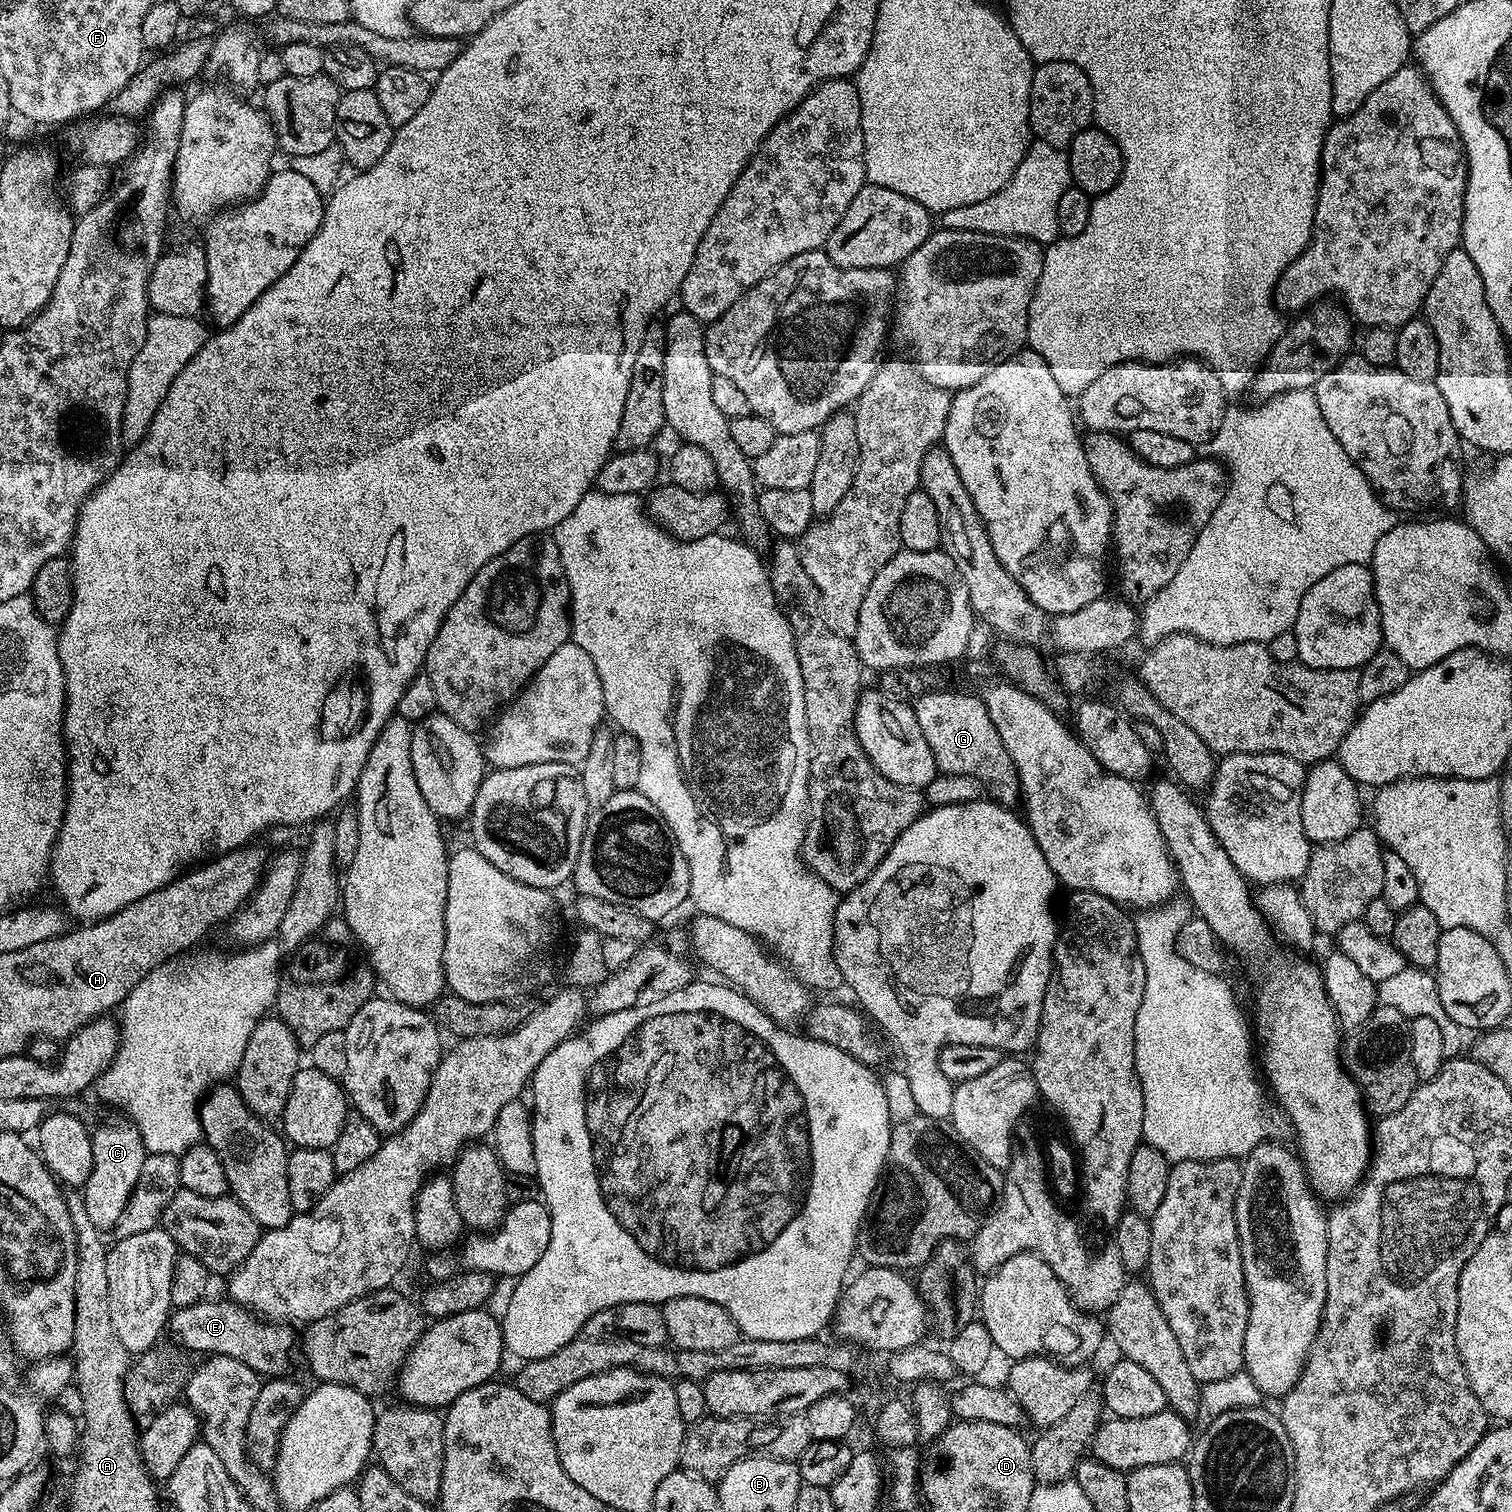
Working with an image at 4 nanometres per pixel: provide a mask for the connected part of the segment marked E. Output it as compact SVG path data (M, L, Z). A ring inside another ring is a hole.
M205 1298L194 1306L175 1309L166 1325L170 1336L172 1332L173 1338L192 1352L238 1358L238 1362L250 1366L250 1370L260 1373L261 1377L283 1377L292 1360L292 1347L298 1344L297 1333L295 1336L292 1333L295 1331L287 1323L269 1322L231 1299L212 1299Z

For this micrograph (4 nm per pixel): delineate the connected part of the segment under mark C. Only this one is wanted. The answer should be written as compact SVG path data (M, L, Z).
M120 1119L91 1129L94 1170L90 1170L90 1178L86 1178L82 1186L82 1195L90 1222L101 1230L115 1229L118 1218L122 1218L122 1210L126 1210L134 1186L138 1186L138 1174L142 1174L142 1162L146 1155L142 1134L135 1124Z

